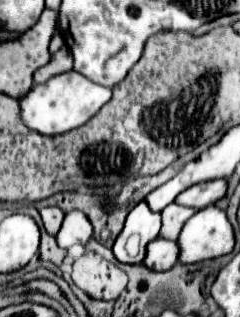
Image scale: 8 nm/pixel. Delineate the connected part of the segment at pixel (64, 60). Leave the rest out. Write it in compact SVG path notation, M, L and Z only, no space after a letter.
M62 46L62 48L52 56L52 60L50 60L46 66L42 66L42 68L38 68L38 70L34 72L34 82L36 82L36 84L42 84L42 82L46 82L48 78L52 78L52 76L56 76L56 74L62 74L62 72L72 70L72 66L74 66L74 58L72 58L68 46Z

